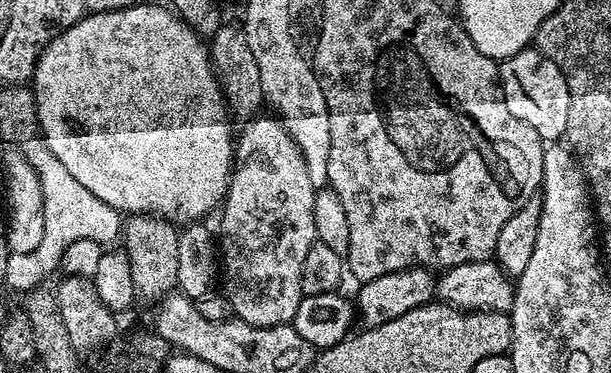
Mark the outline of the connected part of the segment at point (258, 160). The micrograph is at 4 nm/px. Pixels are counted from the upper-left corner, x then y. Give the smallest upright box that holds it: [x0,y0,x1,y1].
[219,113,318,326]

